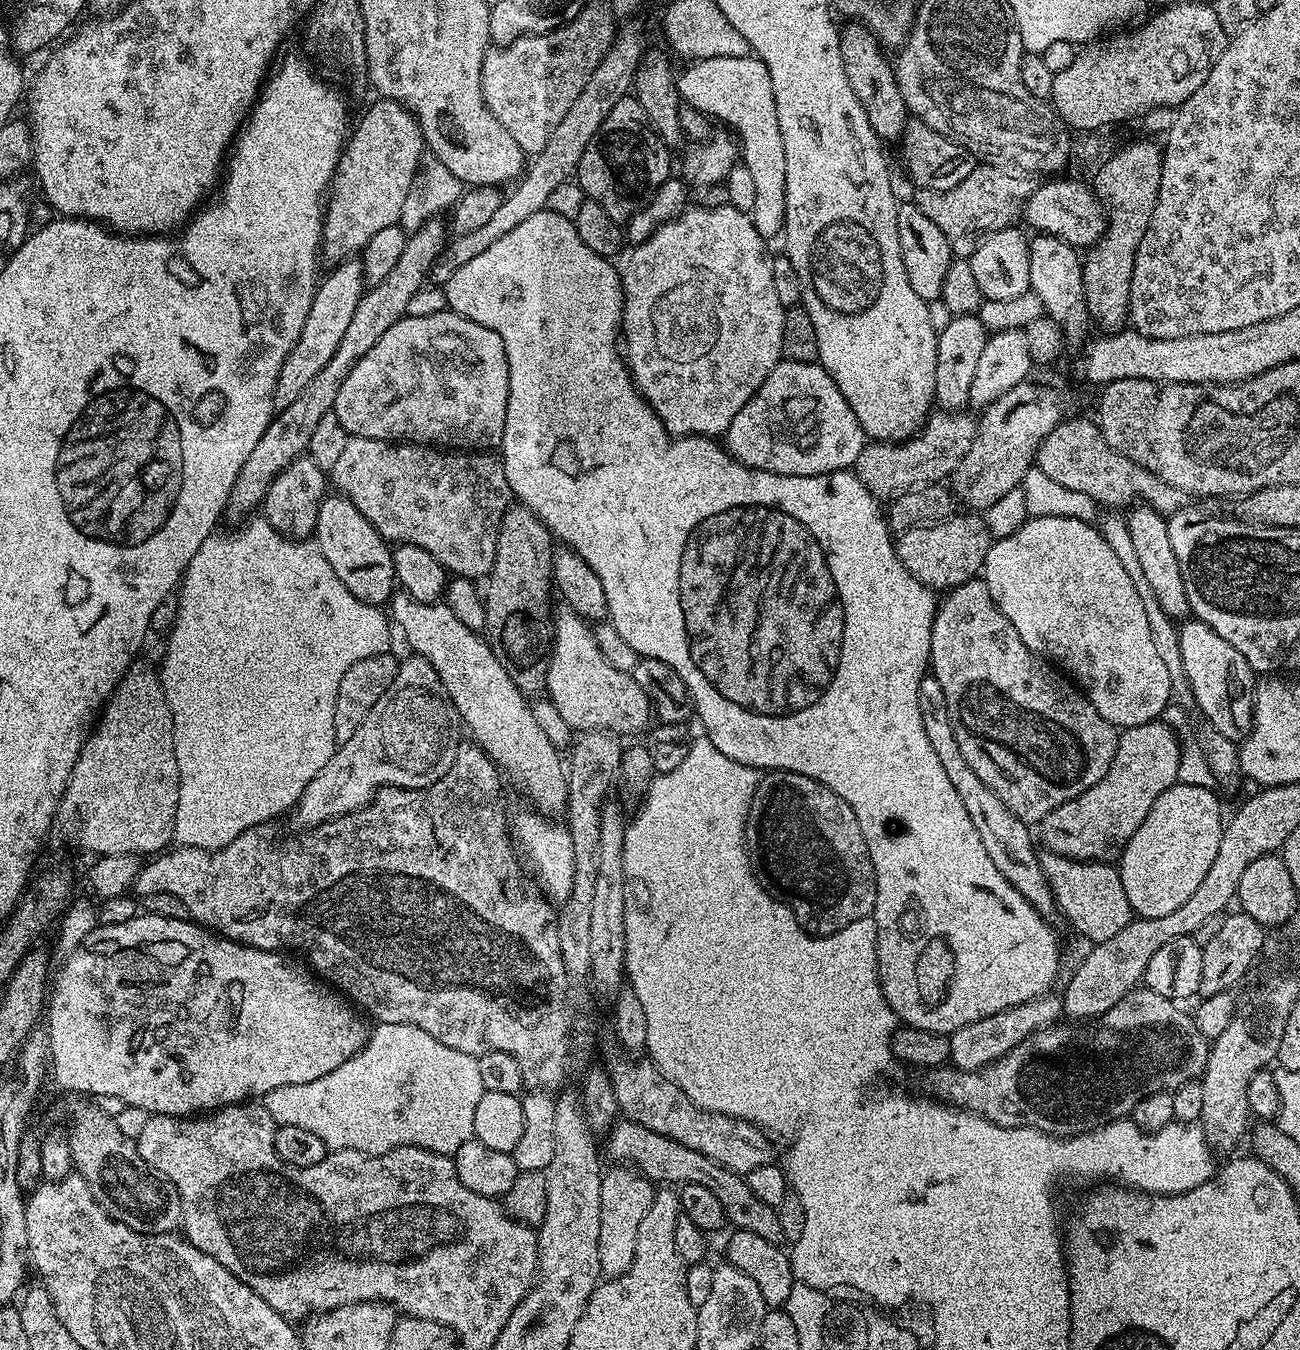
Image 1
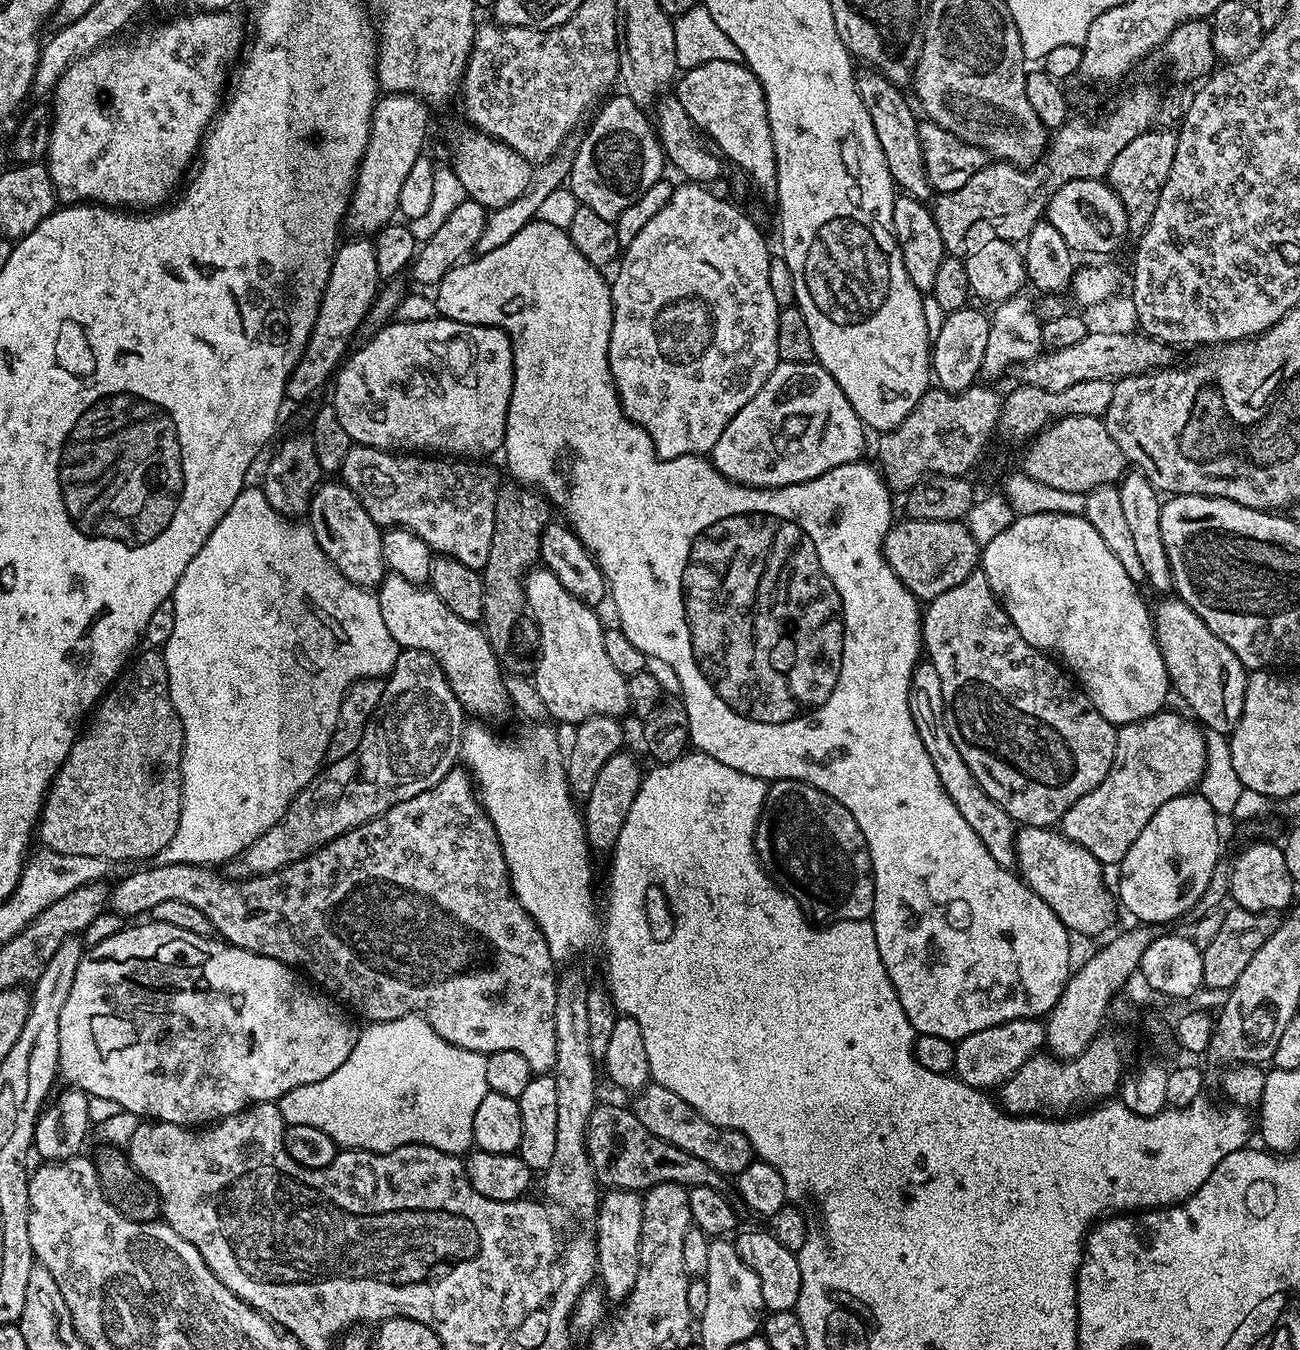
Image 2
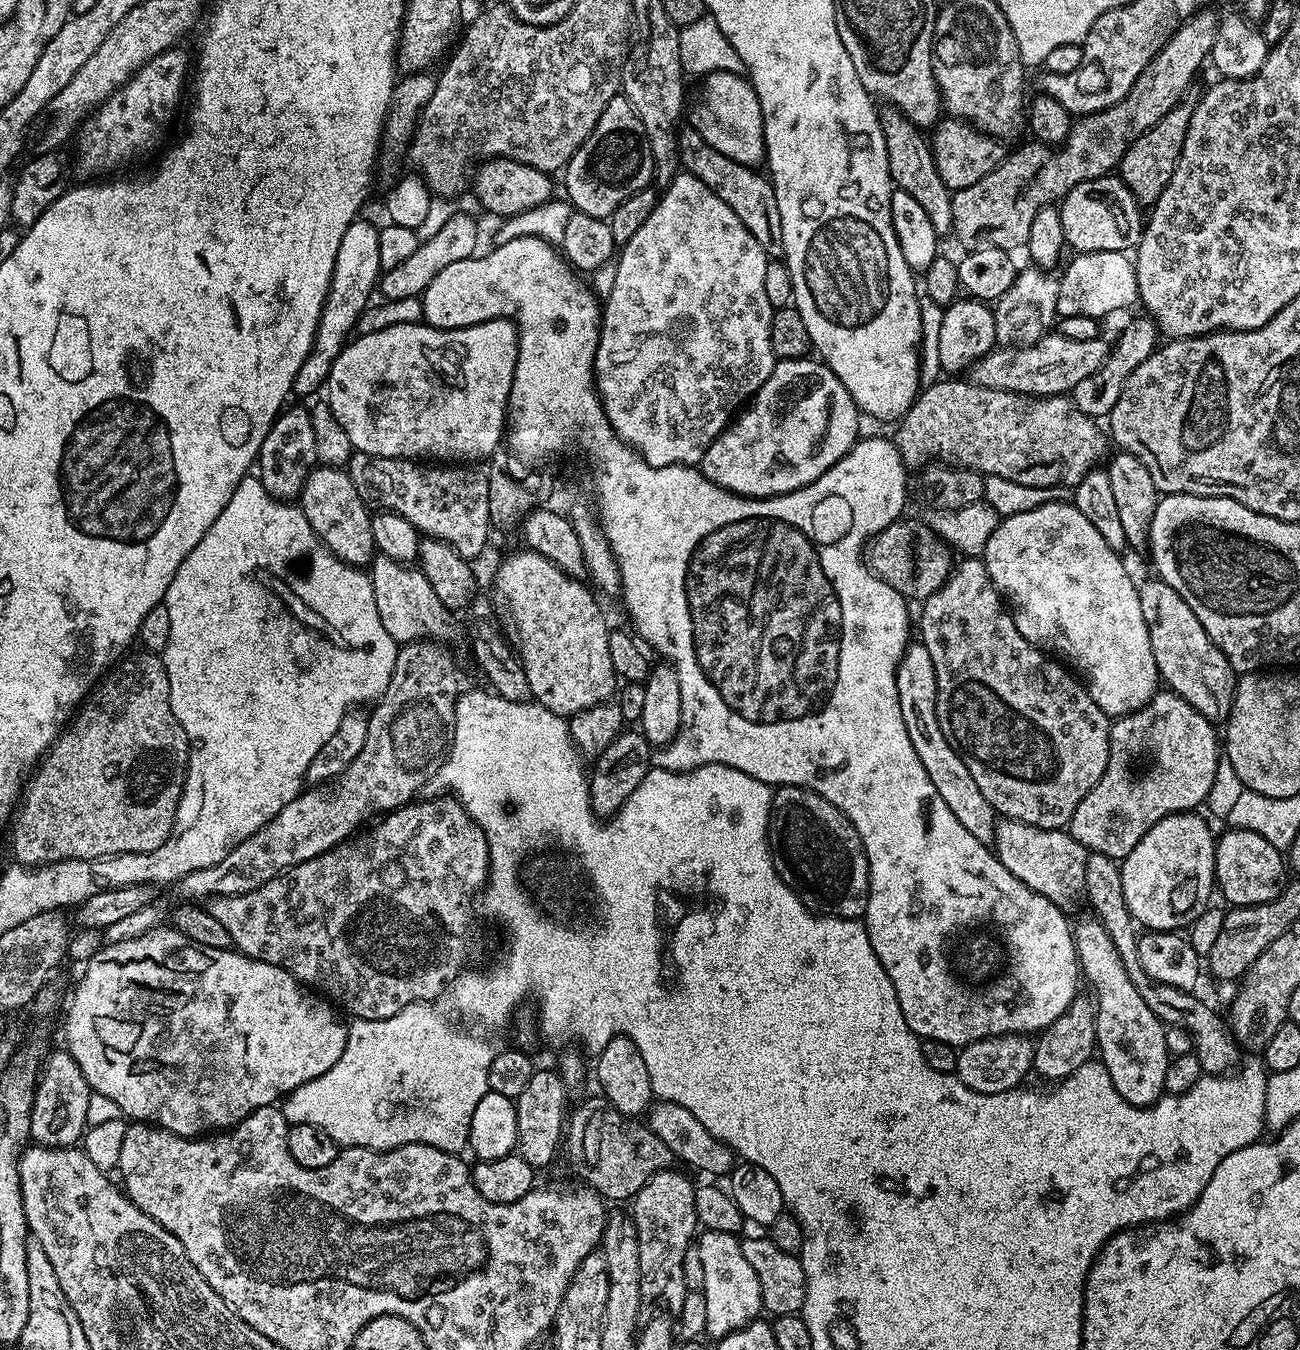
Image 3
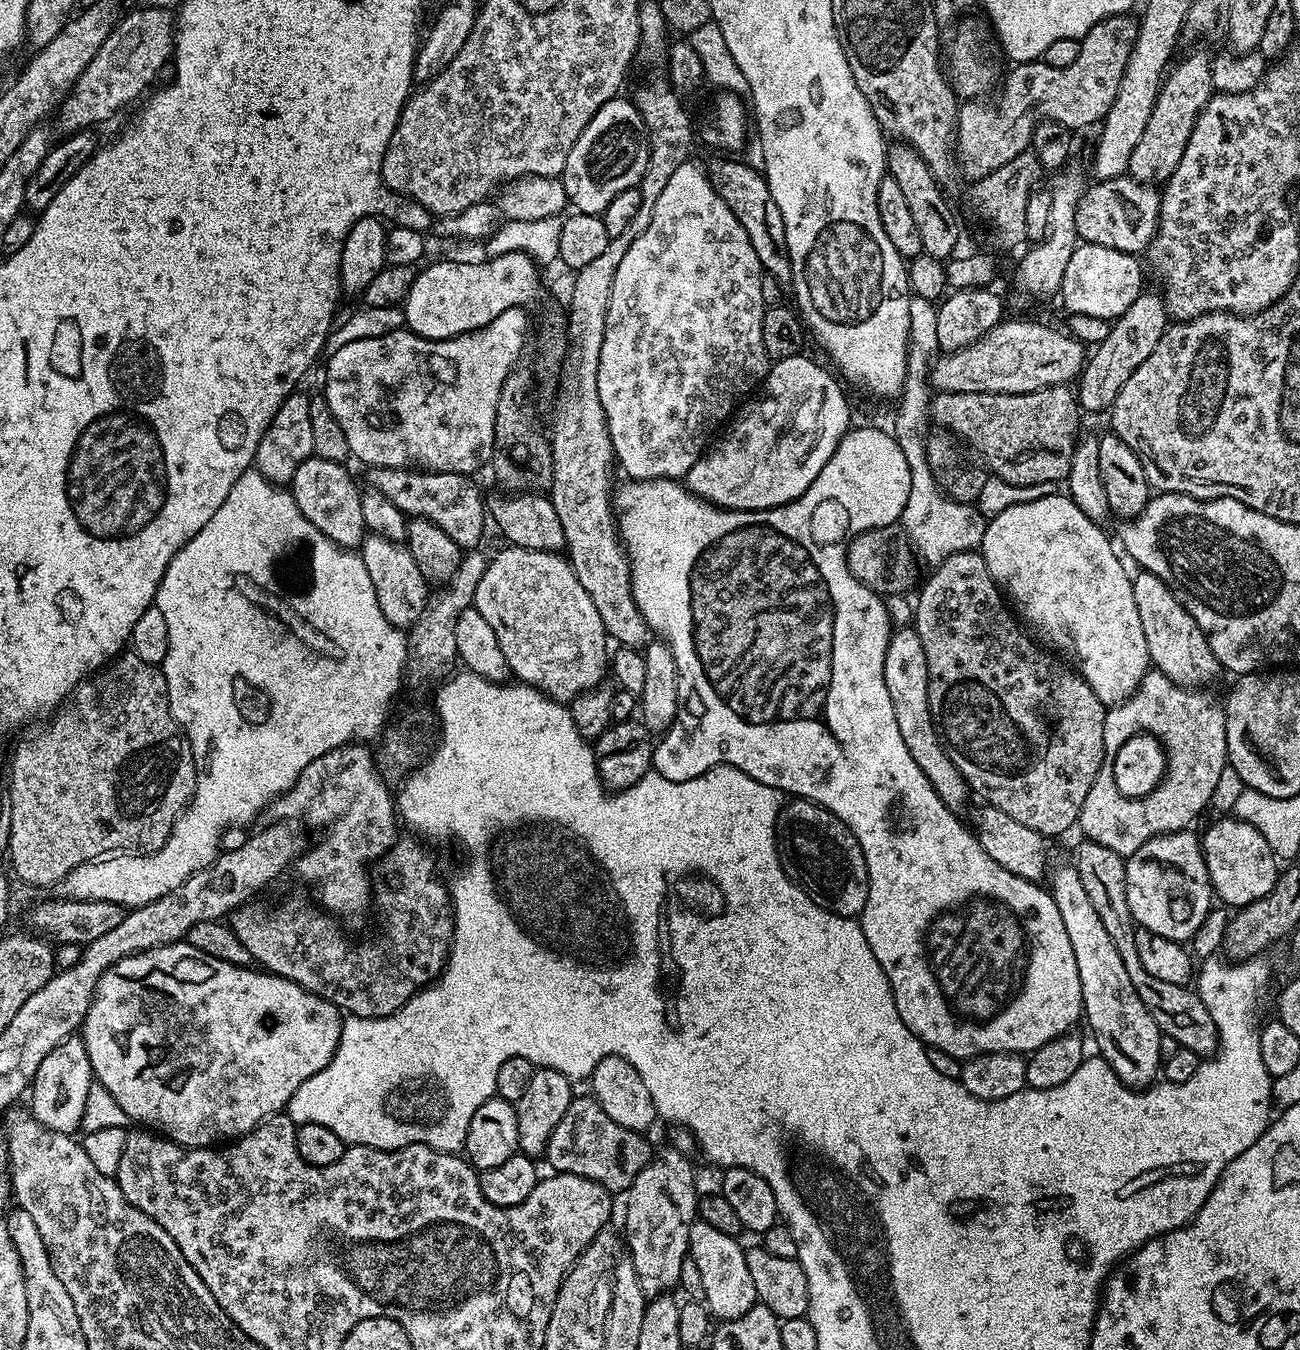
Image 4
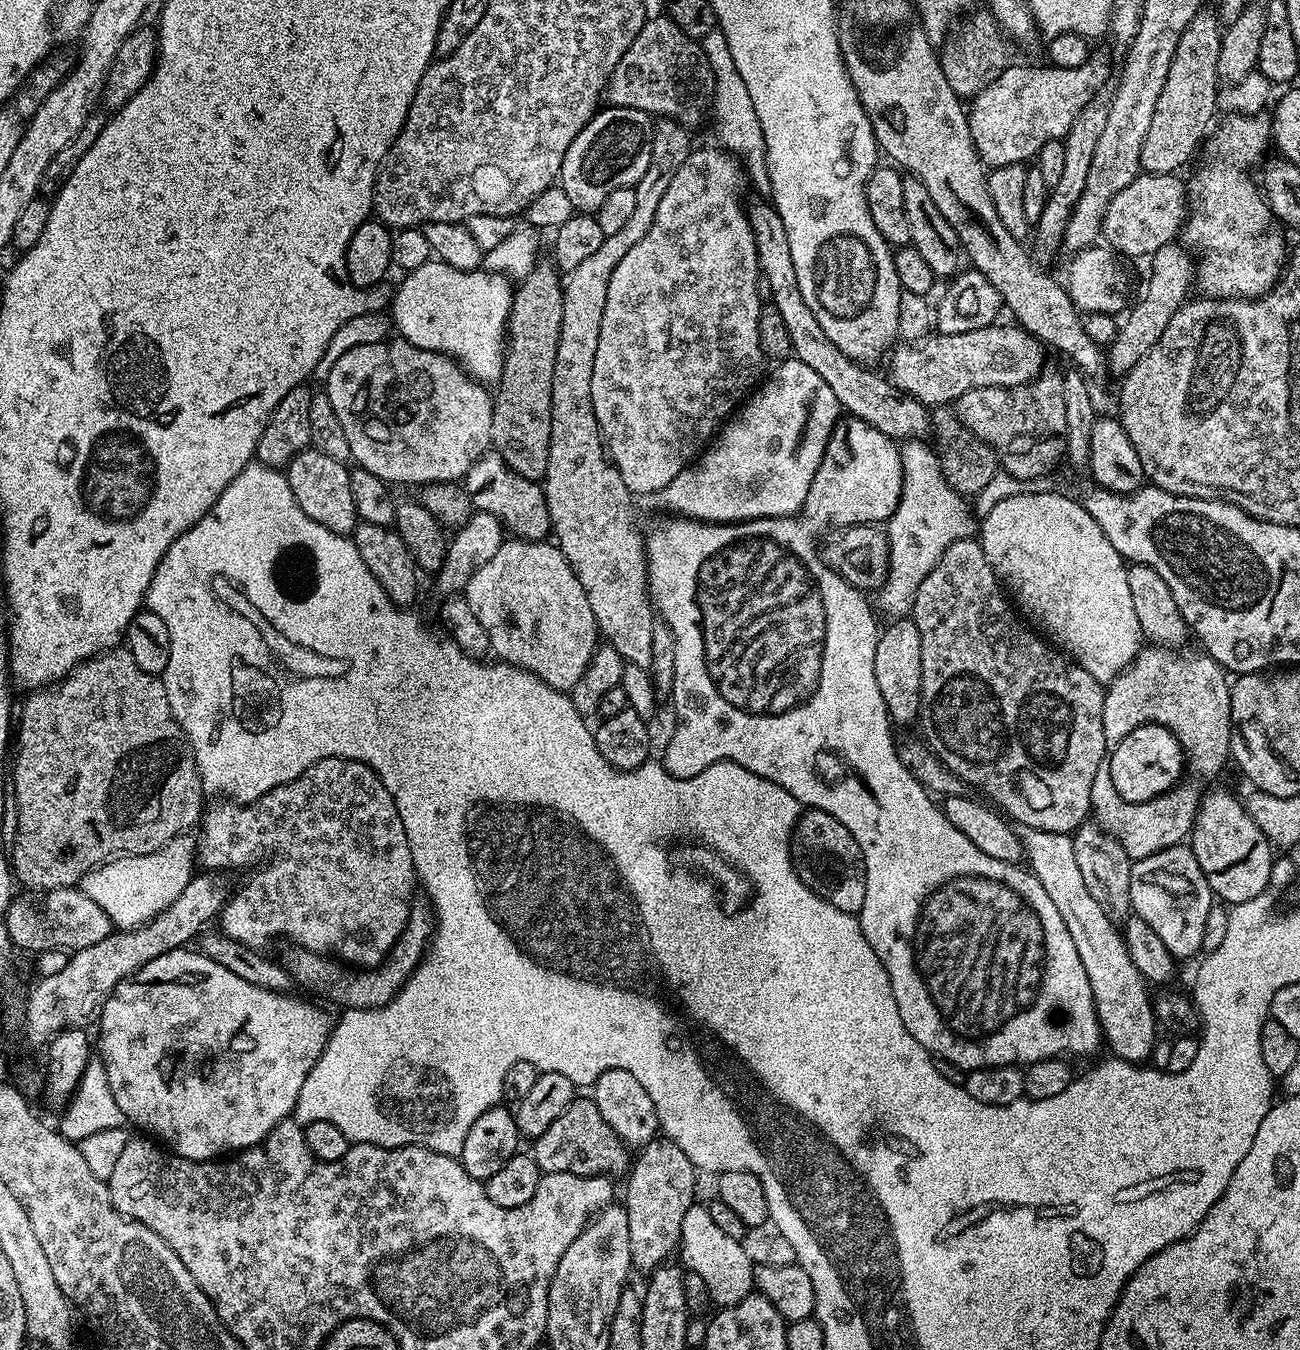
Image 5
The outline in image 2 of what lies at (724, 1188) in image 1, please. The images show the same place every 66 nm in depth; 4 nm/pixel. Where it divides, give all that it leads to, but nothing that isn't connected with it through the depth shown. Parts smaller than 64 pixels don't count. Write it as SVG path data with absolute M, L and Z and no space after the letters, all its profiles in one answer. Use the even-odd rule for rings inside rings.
M597 1103L588 1119L588 1157L597 1181L608 1190L643 1194L655 1184L682 1184L687 1189L698 1186L720 1188L722 1184L720 1173L715 1172L706 1162L702 1162L702 1158L694 1158L694 1154L686 1154L686 1150L678 1150L678 1146L650 1134L650 1130L646 1130L646 1126L638 1122L638 1118L628 1106L619 1108L616 1104Z

